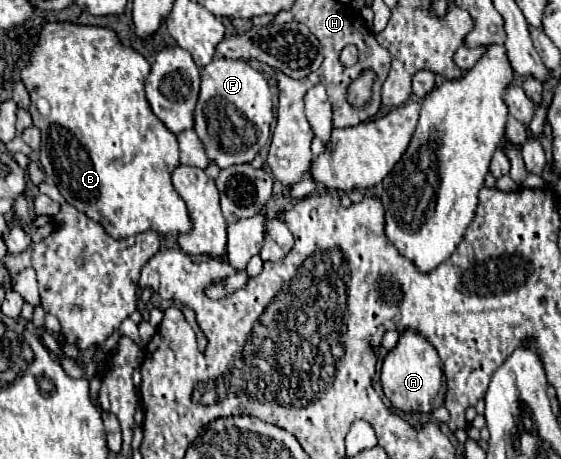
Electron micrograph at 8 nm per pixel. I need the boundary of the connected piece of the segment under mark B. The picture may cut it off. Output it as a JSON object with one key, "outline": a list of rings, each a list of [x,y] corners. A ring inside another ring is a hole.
{"outline":[[[48,23],[40,31],[30,57],[20,61],[20,73],[32,99],[30,115],[34,125],[42,131],[40,165],[72,207],[100,225],[102,219],[108,221],[110,225],[102,227],[114,239],[126,239],[146,231],[154,231],[162,239],[176,239],[192,229],[190,211],[172,185],[172,173],[178,167],[178,141],[148,107],[144,81],[150,73],[150,65],[140,53],[122,47],[116,33],[104,27]],[[40,97],[52,107],[48,117],[36,111]]]}

